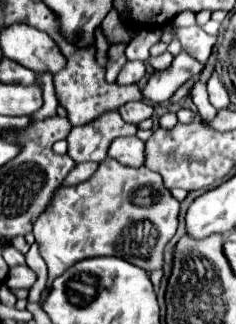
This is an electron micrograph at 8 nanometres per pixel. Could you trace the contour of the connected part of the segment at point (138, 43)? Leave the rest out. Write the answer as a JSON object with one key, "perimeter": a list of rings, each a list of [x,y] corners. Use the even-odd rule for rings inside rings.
{"perimeter":[[[160,28],[154,30],[143,30],[137,37],[133,38],[125,49],[128,60],[148,60],[150,48],[157,43],[162,35]]]}

